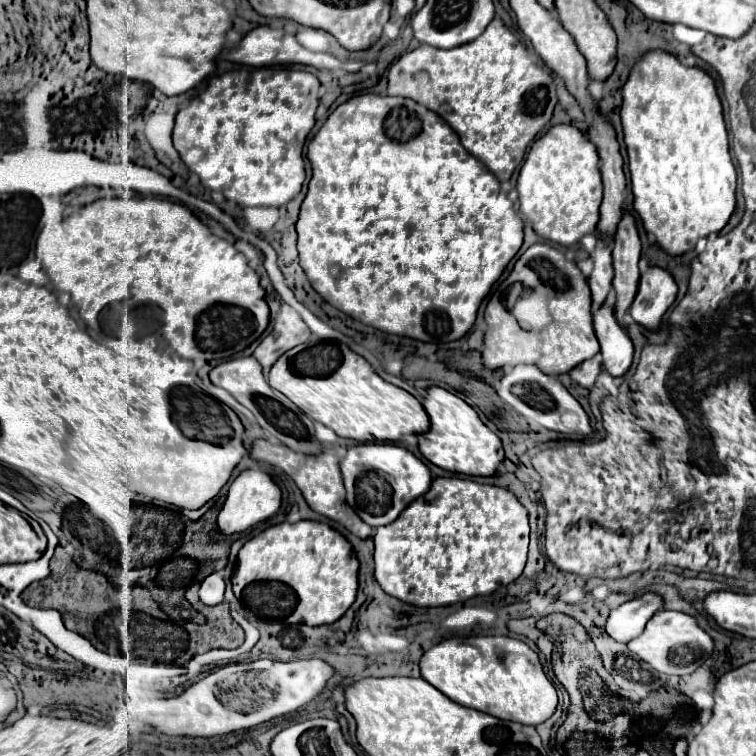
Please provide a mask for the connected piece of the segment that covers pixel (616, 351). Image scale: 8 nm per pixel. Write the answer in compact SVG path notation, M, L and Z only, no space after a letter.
M601 306L593 312L593 328L601 344L603 370L611 376L623 376L633 360L633 342L613 316L613 306Z

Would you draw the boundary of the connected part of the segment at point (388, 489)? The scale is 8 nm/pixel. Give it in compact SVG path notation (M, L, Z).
M357 444L341 460L341 474L347 490L347 504L373 528L391 524L417 496L431 486L429 468L409 450L397 444Z

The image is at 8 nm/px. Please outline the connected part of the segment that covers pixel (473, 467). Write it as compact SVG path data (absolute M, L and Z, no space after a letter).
M429 386L427 396L423 400L423 408L429 416L429 430L419 434L419 450L421 454L435 466L449 470L449 472L461 472L469 476L493 476L497 466L503 462L503 446L501 440L479 420L477 412L465 404L455 394L447 392L439 386Z

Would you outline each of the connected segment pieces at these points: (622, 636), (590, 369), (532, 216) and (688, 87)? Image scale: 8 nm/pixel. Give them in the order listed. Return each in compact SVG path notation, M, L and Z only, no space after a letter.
M639 594L611 612L607 620L607 634L617 642L629 642L637 638L643 632L647 620L651 620L663 608L665 602L659 594Z
M591 358L591 360L585 360L585 362L581 362L579 366L575 366L569 374L571 374L571 378L573 378L577 384L581 384L581 386L585 386L585 388L591 388L591 386L595 384L599 372L601 372L599 362L595 362L595 360Z
M573 124L551 126L547 134L537 138L519 170L517 192L521 212L531 220L533 230L555 244L571 246L583 234L593 234L599 222L599 204L603 200L603 184L599 174L599 154L585 132Z
M663 50L647 52L623 86L621 120L629 154L633 208L641 216L643 228L657 238L657 244L669 256L681 256L693 250L699 238L723 230L737 202L737 172L729 154L723 108L713 78L699 68L683 66Z

